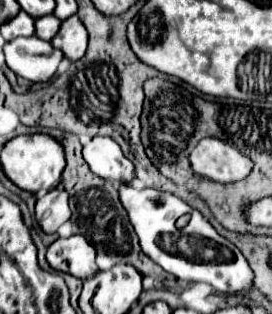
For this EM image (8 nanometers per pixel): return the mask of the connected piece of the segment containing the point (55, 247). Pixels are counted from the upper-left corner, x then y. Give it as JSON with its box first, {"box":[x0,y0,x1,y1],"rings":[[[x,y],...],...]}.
{"box":[46,235,98,279],"rings":[[[72,235],[68,239],[56,239],[46,253],[46,261],[52,269],[70,273],[78,279],[88,279],[98,273],[96,249],[84,235]]]}

